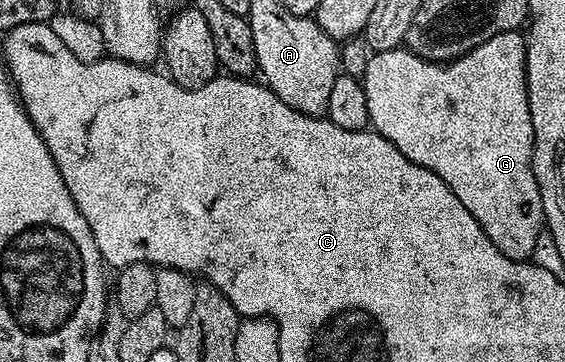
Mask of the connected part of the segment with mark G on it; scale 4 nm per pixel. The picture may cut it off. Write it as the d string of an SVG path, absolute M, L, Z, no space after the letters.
M513 31L494 35L494 39L486 39L486 43L474 47L466 55L443 63L422 59L416 53L411 53L407 47L373 53L364 72L362 84L366 91L366 111L371 128L383 135L390 143L394 143L394 147L398 147L398 151L402 151L402 155L406 155L406 159L434 171L434 175L438 175L438 179L442 179L442 183L446 183L450 187L450 191L454 191L454 195L458 195L462 207L466 207L466 211L470 211L470 215L474 215L474 219L478 219L478 227L482 227L482 231L486 231L490 243L494 243L494 247L498 247L498 251L502 251L504 257L508 257L512 261L529 260L534 251L534 243L538 243L538 235L545 232L546 222L542 207L542 195L532 170L534 123L530 123L530 103L526 87L525 34Z

